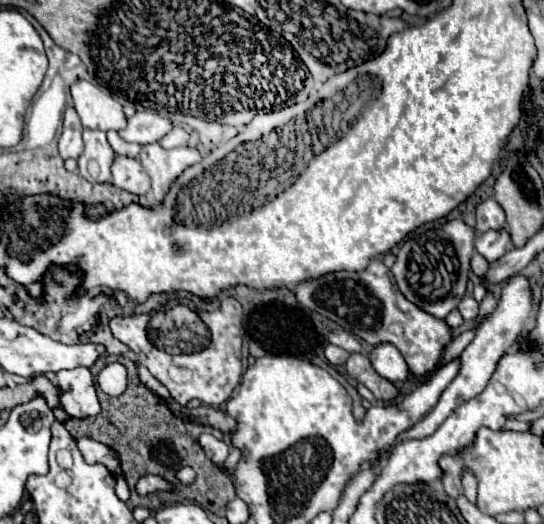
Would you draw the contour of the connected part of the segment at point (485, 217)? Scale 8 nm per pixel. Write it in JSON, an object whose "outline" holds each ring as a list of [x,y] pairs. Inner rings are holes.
{"outline":[[[484,200],[476,208],[476,230],[478,232],[488,232],[488,230],[504,230],[506,228],[506,214],[502,208],[492,200]]]}

